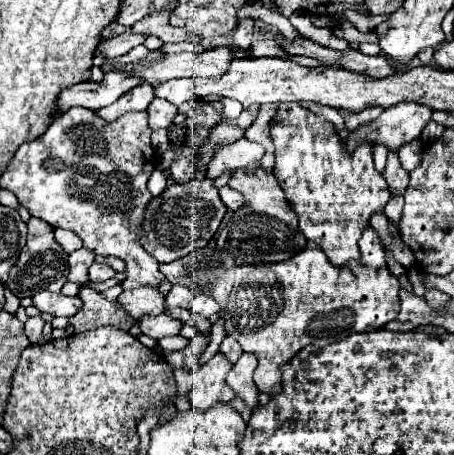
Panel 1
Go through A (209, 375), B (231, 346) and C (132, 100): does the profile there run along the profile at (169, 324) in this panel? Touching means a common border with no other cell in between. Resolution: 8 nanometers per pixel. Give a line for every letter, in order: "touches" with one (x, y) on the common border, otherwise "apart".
A: apart
B: apart
C: apart

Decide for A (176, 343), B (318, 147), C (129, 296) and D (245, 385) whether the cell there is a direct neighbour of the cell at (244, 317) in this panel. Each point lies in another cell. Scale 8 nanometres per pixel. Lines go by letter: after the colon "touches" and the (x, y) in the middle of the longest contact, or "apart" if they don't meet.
A: apart
B: touches (348, 261)
C: apart
D: touches (255, 368)

